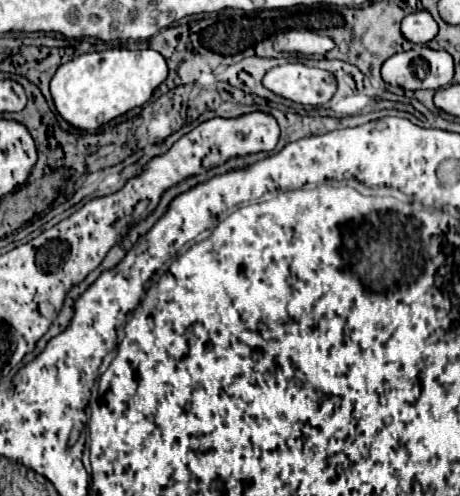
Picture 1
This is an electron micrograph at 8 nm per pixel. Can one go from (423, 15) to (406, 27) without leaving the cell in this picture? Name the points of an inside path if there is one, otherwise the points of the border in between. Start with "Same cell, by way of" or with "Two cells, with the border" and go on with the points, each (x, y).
Same cell, by way of (421, 28)

